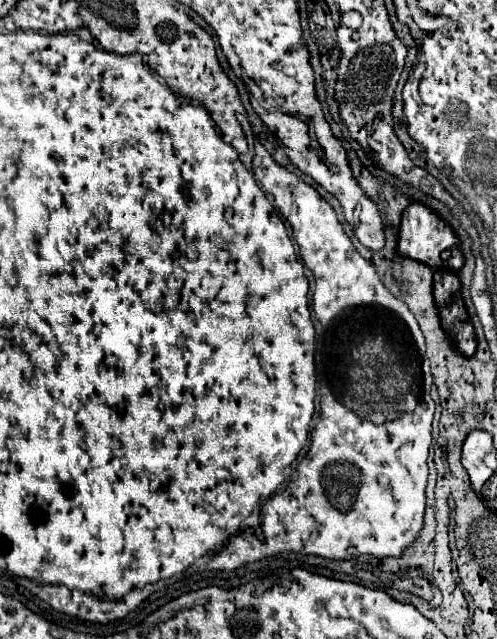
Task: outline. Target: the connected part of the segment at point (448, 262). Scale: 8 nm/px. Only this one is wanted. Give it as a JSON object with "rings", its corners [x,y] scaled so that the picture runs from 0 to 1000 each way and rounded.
{"rings":[[[831,316],[815,329],[807,354],[803,354],[803,372],[799,372],[799,388],[795,388],[799,397],[827,404],[835,410],[859,413],[867,419],[899,419],[899,423],[924,426],[932,416],[932,397],[920,385],[924,385],[924,376],[920,376],[915,363],[871,329],[855,326],[851,319],[839,319],[839,316]]]}

